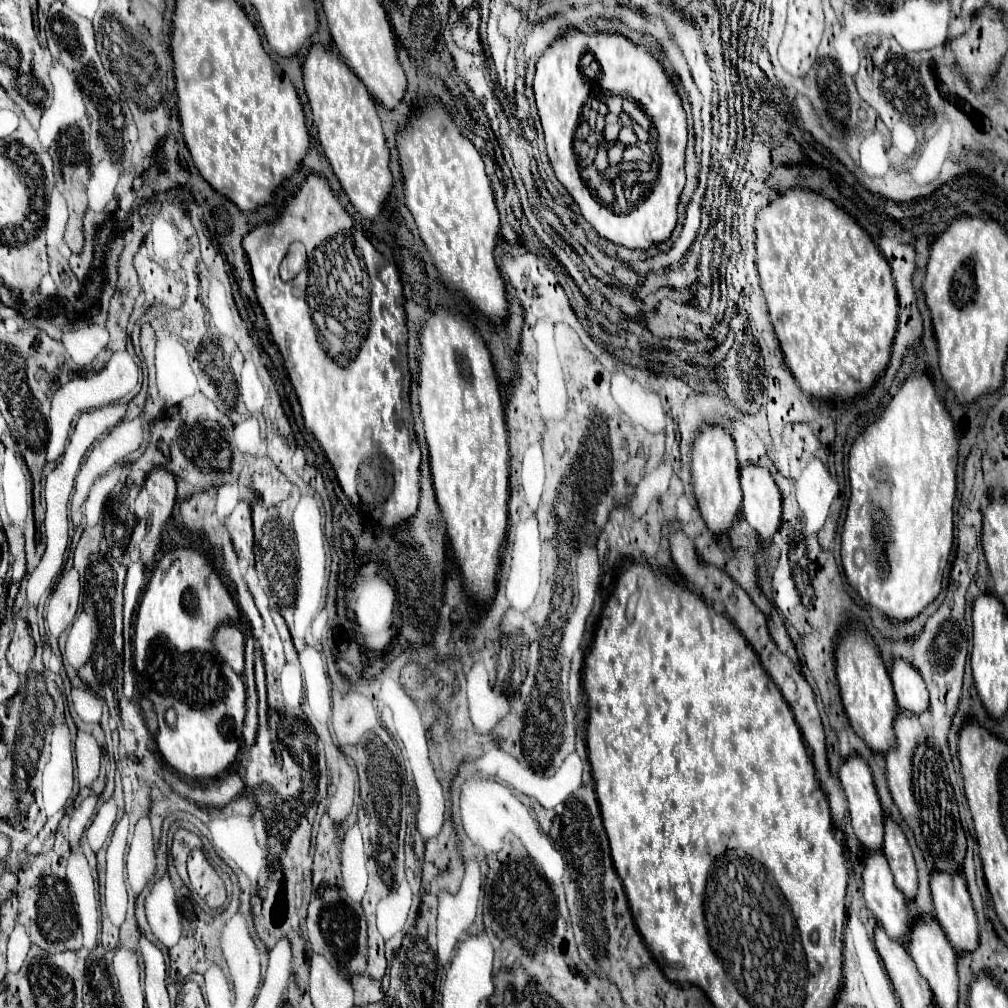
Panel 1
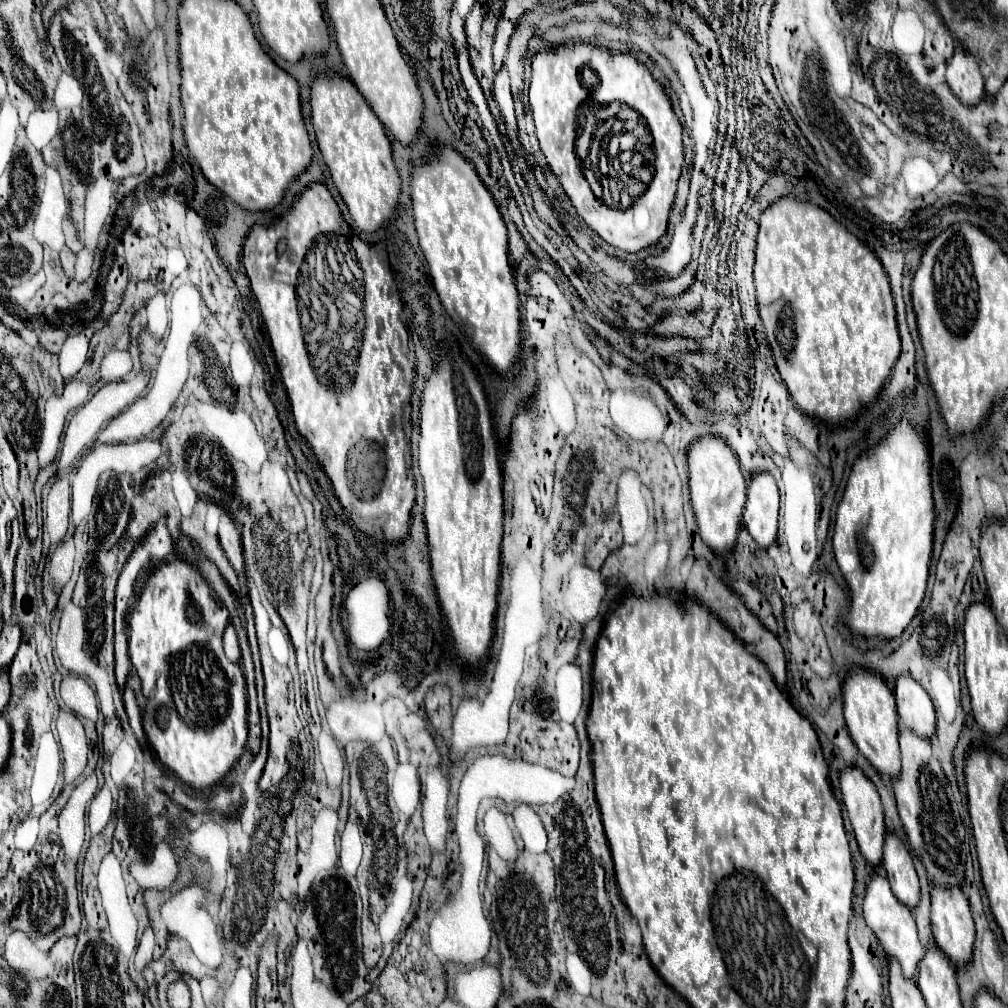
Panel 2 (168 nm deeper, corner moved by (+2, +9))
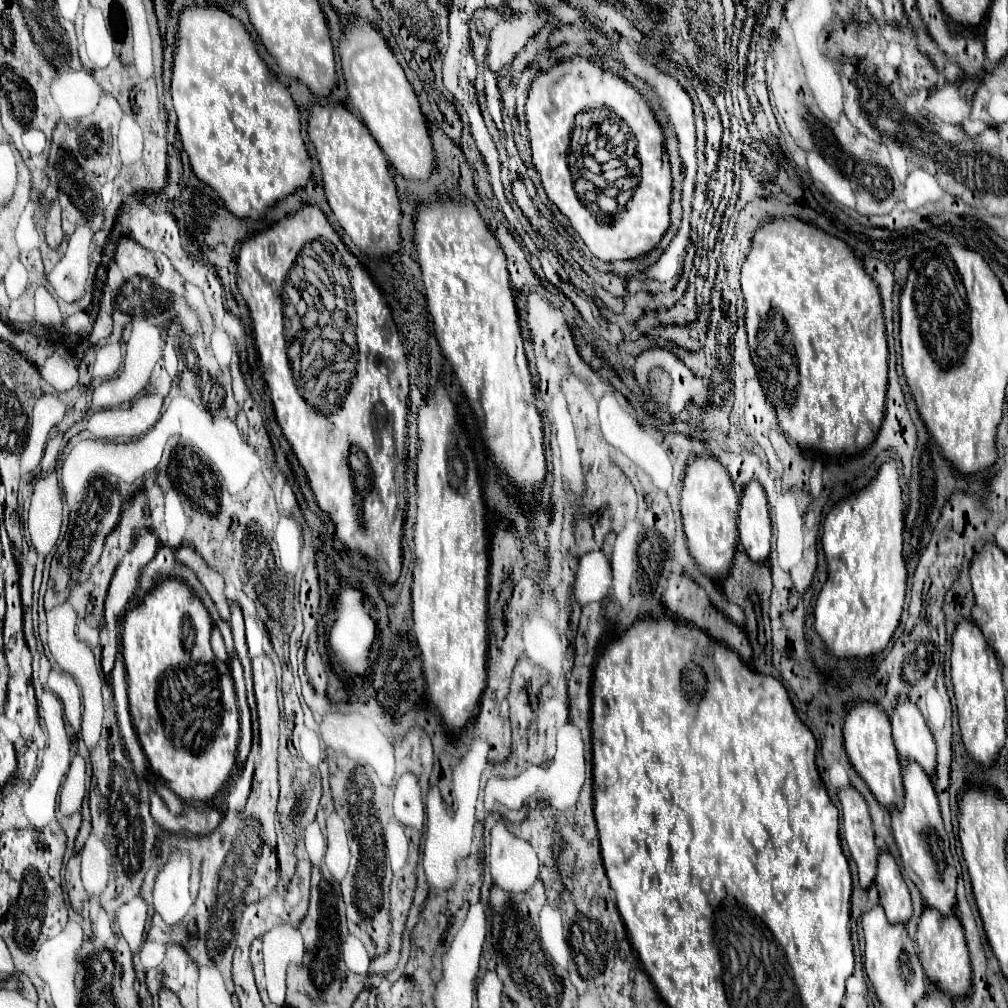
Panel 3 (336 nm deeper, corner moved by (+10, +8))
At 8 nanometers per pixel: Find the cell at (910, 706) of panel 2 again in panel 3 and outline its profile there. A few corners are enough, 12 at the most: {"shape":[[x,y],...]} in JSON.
{"shape":[[900,701],[892,737],[902,761],[928,775],[936,745],[920,709]]}

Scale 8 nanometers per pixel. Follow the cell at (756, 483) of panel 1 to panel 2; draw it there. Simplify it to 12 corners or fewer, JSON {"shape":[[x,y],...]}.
{"shape":[[772,474],[748,482],[744,526],[760,548],[776,542],[778,486]]}

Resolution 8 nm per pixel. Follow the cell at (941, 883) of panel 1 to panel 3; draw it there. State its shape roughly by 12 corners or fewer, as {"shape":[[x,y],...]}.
{"shape":[[926,907],[918,957],[950,997],[970,993],[962,923]]}

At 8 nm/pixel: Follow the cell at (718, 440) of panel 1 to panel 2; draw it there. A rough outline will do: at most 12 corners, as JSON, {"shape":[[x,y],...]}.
{"shape":[[722,438],[688,452],[702,542],[732,552],[746,504],[738,458]]}

